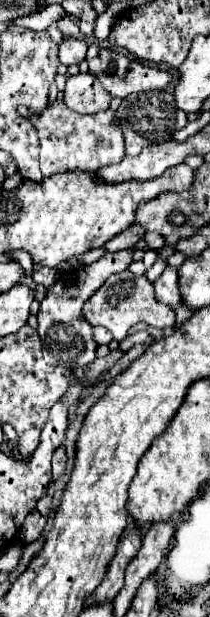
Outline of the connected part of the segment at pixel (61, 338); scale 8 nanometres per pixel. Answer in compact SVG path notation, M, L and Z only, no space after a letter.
M123 250L115 254L105 254L101 260L75 268L71 274L59 276L59 280L47 290L47 298L41 302L41 310L37 314L39 318L39 336L43 344L43 358L51 366L65 366L65 368L81 368L91 364L97 356L97 342L93 340L93 326L83 318L81 308L87 302L87 298L101 288L101 284L113 274L123 272L133 262L133 250Z

